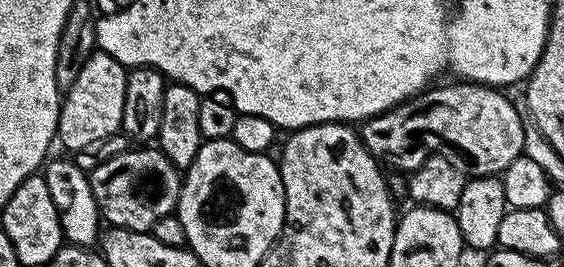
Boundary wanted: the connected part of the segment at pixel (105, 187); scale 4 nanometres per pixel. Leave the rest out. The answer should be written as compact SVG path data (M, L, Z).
M128 147L121 155L105 159L89 176L100 218L108 226L146 233L154 230L157 219L170 217L178 210L181 170L157 147Z

